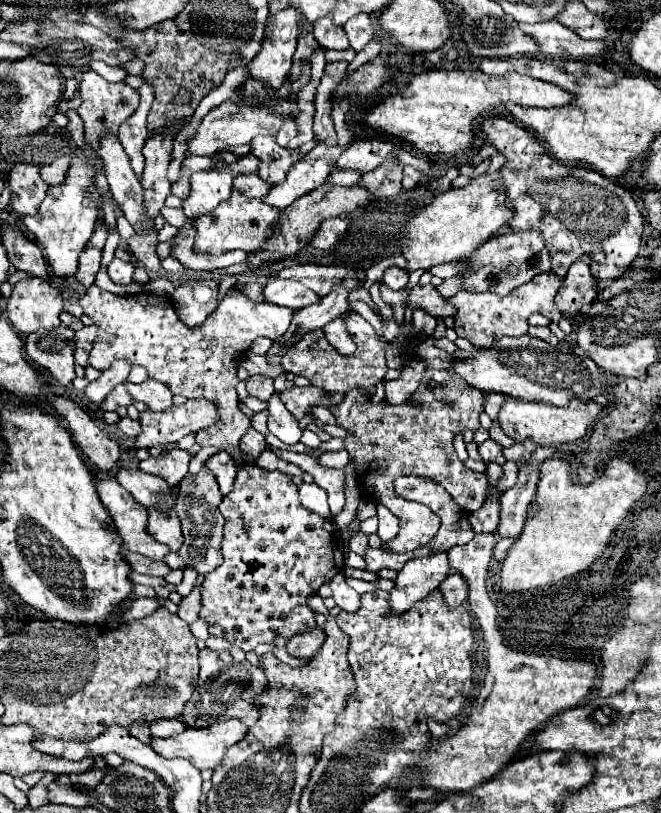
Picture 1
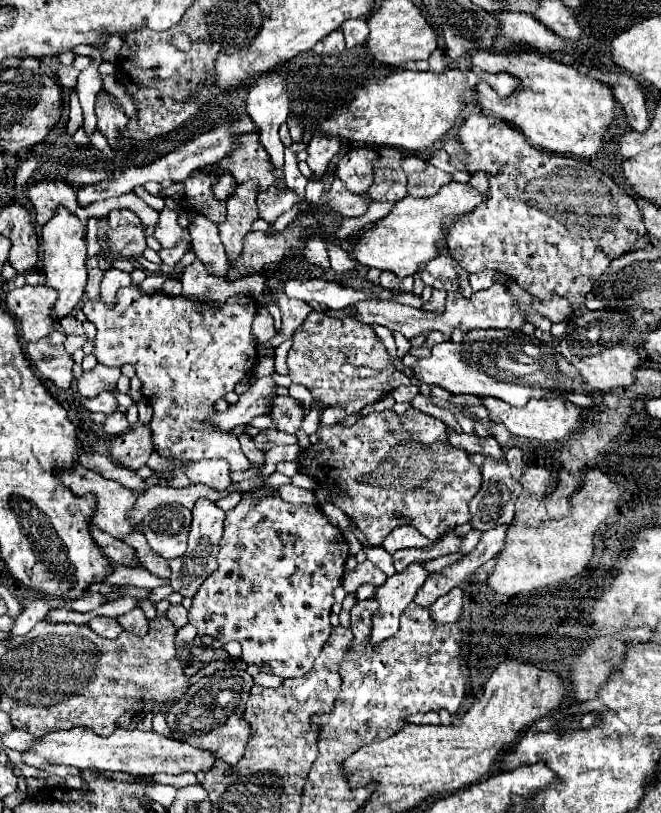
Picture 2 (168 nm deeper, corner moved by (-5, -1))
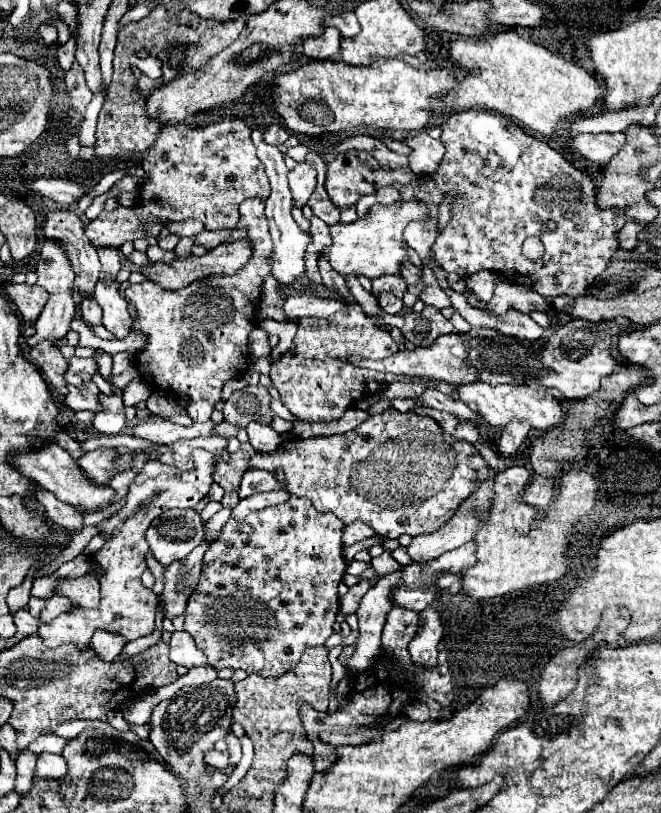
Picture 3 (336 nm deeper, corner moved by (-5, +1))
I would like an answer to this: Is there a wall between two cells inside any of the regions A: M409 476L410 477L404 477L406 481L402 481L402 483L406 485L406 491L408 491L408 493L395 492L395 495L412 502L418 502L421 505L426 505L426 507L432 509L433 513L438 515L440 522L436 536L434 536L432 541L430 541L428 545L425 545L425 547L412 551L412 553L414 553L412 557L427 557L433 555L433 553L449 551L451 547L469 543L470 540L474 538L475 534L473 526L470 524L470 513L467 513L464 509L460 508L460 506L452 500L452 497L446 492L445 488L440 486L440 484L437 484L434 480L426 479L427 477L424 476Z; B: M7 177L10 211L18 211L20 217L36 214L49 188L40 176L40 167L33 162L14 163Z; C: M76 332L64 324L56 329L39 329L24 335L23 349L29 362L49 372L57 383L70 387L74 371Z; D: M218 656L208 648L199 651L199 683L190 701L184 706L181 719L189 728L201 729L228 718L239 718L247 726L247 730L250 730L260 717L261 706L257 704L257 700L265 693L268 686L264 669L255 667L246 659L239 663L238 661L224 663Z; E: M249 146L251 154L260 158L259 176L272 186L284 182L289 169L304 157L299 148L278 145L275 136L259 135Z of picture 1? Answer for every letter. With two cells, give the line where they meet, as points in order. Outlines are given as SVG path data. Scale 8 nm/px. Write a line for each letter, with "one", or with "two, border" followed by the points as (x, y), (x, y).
A: one
B: one
C: one
D: one
E: one

